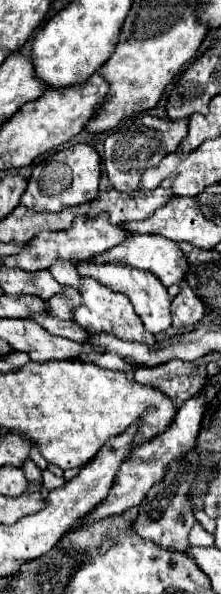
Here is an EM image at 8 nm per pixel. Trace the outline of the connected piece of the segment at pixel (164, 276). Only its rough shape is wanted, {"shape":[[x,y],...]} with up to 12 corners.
{"shape":[[129,236],[93,258],[151,270],[165,286],[181,284],[187,258],[163,236]]}

